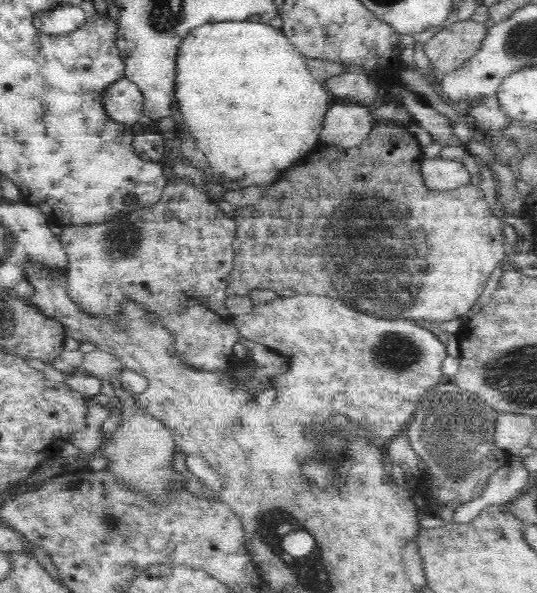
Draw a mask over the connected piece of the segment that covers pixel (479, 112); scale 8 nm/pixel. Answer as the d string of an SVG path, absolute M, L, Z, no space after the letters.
M496 92L487 94L482 99L477 99L468 107L470 115L475 117L477 129L498 131L510 123L504 111L501 111Z

